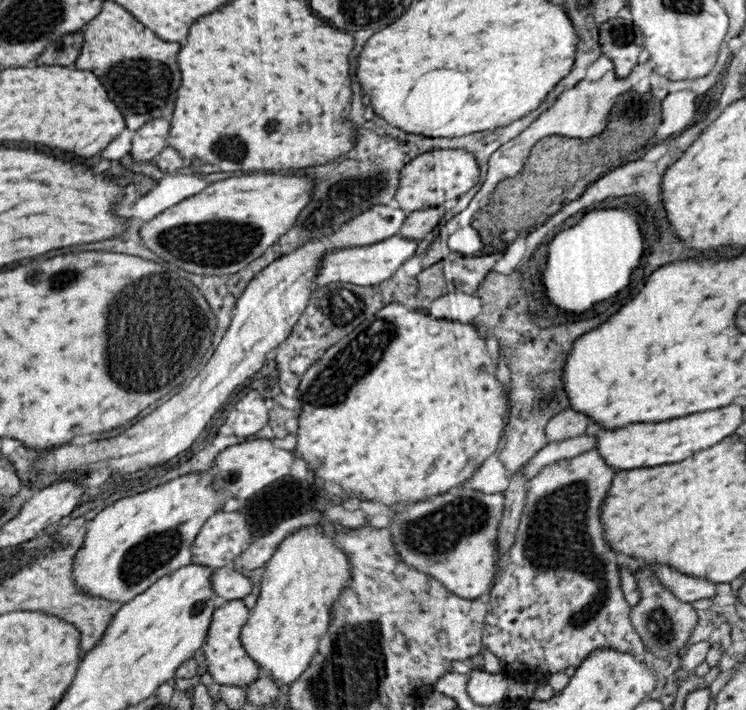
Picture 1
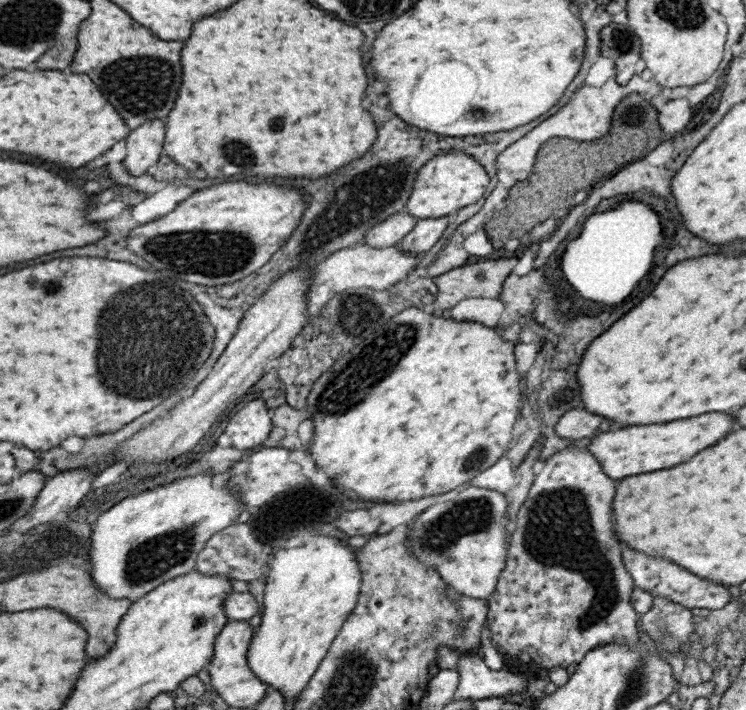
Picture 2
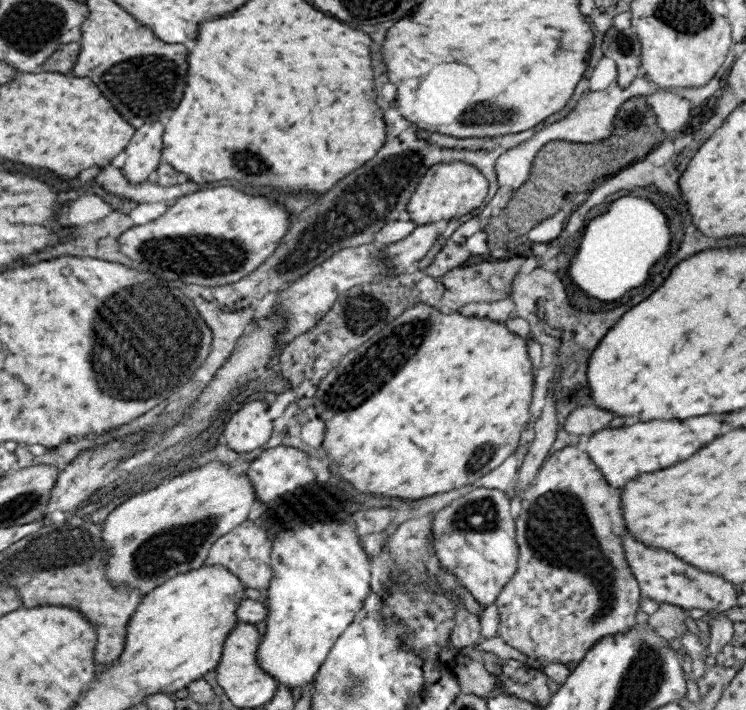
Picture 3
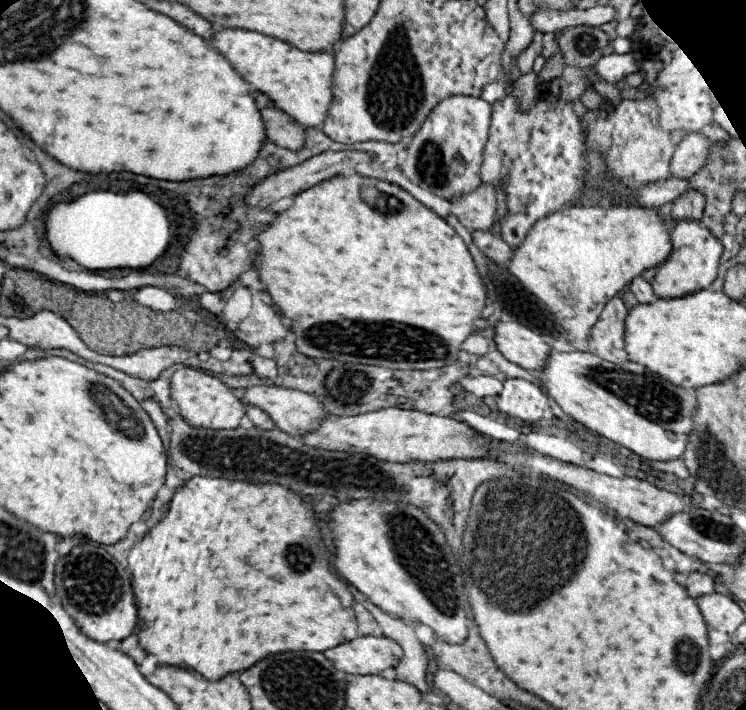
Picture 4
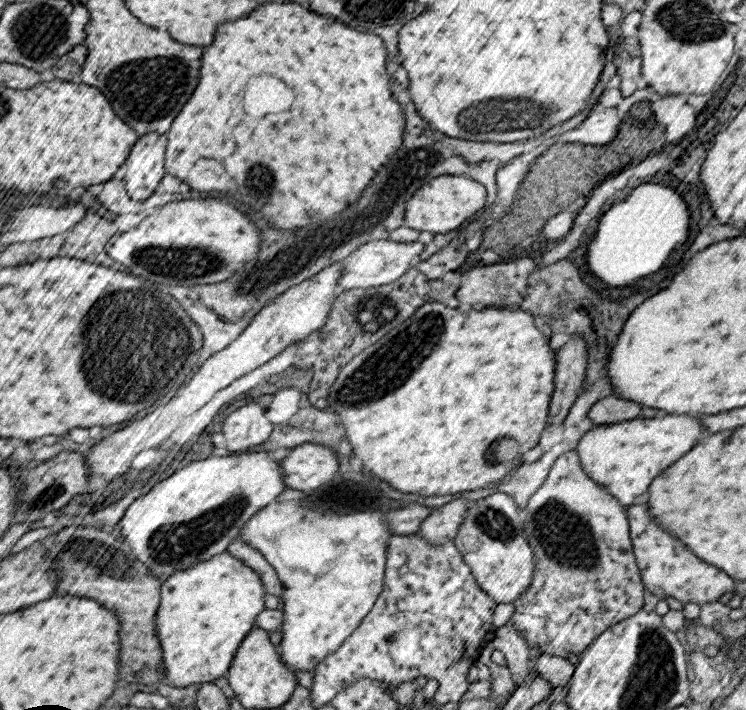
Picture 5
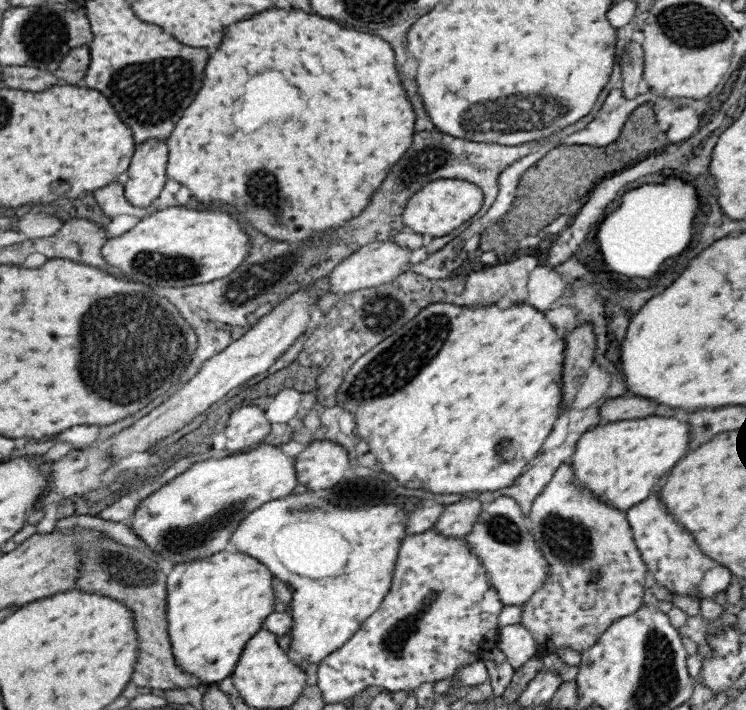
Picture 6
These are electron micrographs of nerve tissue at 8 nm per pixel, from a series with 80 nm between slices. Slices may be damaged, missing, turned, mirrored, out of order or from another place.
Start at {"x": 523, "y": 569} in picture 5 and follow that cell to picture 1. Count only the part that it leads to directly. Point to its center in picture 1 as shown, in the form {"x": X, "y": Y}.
{"x": 452, "y": 541}

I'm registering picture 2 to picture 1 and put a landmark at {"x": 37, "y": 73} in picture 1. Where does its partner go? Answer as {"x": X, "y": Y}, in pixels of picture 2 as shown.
{"x": 29, "y": 74}

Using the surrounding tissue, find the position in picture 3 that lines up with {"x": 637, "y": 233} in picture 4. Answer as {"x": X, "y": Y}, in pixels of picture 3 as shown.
{"x": 304, "y": 649}

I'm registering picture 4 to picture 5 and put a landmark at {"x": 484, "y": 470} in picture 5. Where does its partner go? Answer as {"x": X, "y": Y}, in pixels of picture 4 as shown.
{"x": 398, "y": 197}

